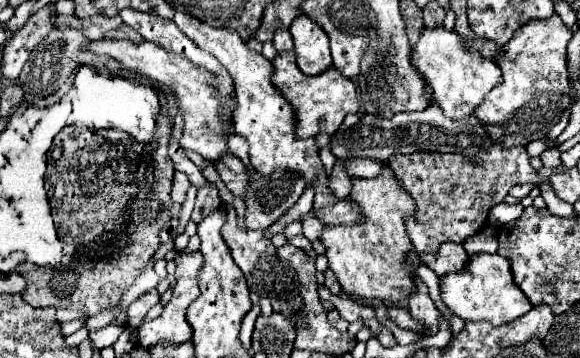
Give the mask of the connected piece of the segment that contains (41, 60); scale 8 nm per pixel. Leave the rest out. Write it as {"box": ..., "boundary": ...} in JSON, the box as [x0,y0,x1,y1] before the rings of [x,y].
{"box":[20,30,94,104],"boundary":[[[52,30],[48,34],[48,38],[44,42],[40,42],[40,46],[36,46],[28,58],[28,62],[22,68],[20,74],[20,86],[24,90],[24,100],[28,104],[34,104],[46,96],[52,96],[82,64],[94,64],[94,54],[84,54],[80,50],[80,46],[84,46],[84,42],[88,42],[80,30]]]}

